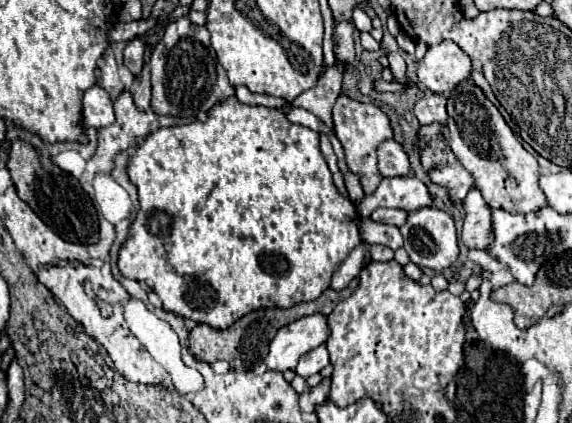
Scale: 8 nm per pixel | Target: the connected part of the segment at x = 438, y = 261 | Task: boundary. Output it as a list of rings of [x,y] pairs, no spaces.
[[[426,206],[426,208],[410,212],[408,220],[400,226],[400,234],[404,236],[404,248],[410,256],[410,260],[422,268],[440,272],[440,270],[452,266],[452,262],[458,256],[458,240],[456,240],[454,220],[448,212],[444,212],[440,208]]]

